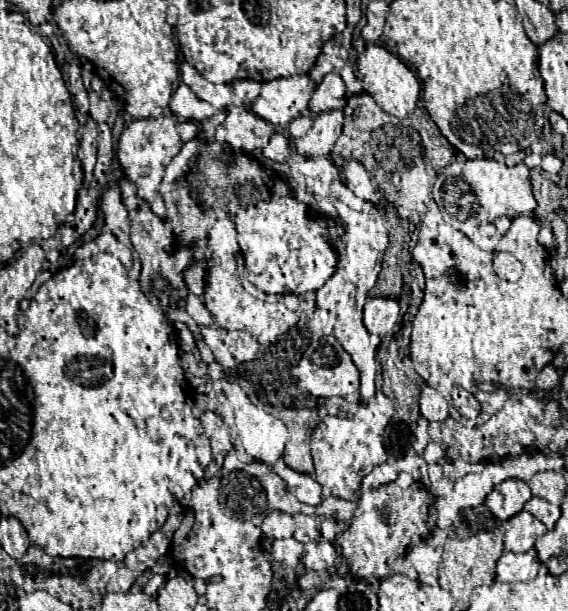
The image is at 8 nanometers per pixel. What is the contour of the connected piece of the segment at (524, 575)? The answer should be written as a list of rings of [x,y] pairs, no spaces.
[[[533,549],[521,553],[521,555],[505,551],[497,559],[495,577],[497,577],[497,581],[505,581],[505,583],[531,581],[531,579],[535,579],[535,575],[537,575],[539,569],[541,569],[541,561],[537,559],[537,555],[535,555]]]

